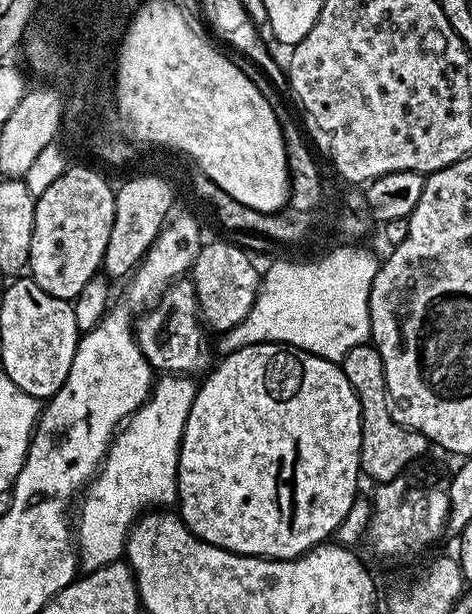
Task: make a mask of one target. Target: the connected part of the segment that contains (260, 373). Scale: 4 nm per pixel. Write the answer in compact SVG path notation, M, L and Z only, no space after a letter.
M257 342L225 355L222 363L215 365L205 375L206 383L194 391L192 408L184 424L182 447L178 453L178 501L177 509L186 527L198 538L211 542L234 554L253 554L256 558L299 558L315 546L325 543L352 507L355 495L359 493L360 440L362 439L362 417L360 404L348 376L344 376L341 365L329 362L307 350L285 346L283 342Z

